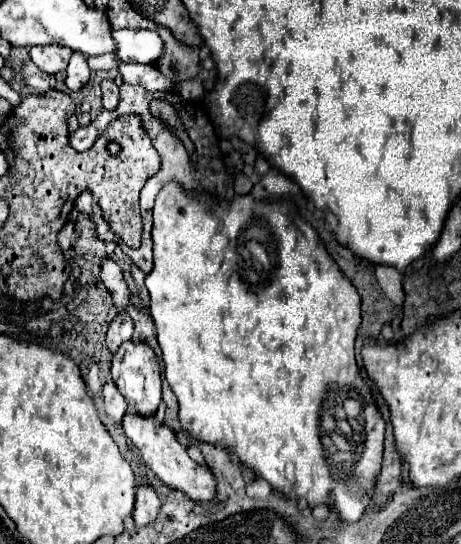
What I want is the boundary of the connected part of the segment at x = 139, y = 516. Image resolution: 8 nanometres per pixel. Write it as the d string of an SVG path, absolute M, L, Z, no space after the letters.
M137 486L135 492L135 508L133 508L133 520L137 526L151 524L157 518L157 512L161 508L161 502L153 490L153 486Z

